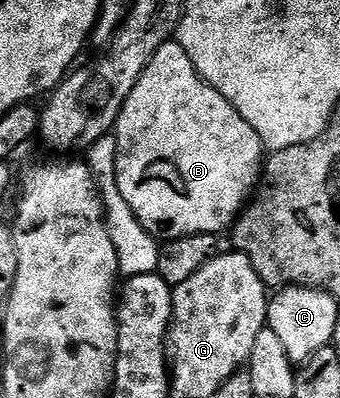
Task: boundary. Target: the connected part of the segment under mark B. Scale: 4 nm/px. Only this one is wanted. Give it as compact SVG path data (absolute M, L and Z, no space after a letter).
M176 41L164 44L144 69L136 89L128 93L116 128L116 181L132 213L159 241L189 235L218 235L242 214L260 182L264 148L256 129L236 113L223 95L216 93L196 73L188 53Z

